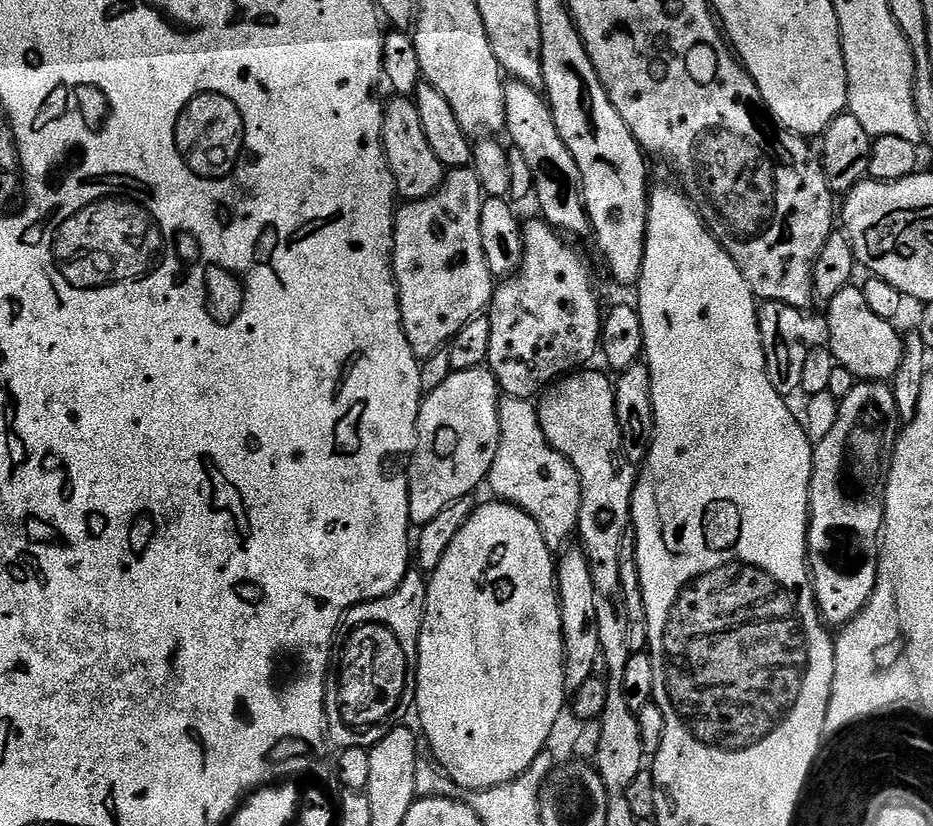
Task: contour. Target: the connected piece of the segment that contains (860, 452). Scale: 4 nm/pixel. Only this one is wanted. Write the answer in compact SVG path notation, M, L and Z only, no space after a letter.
M856 382L853 389L839 401L837 420L830 428L830 434L814 444L812 454L812 481L808 495L808 571L812 577L812 593L816 595L816 606L825 625L843 626L849 624L864 608L876 585L876 561L878 559L878 537L884 531L884 482L886 479L886 457L890 452L890 437L897 431L898 417L891 387L884 382Z

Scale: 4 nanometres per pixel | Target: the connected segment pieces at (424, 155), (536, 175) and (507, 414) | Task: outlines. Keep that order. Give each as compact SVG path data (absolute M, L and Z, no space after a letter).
M393 95L392 101L383 105L384 129L382 142L386 162L390 166L390 174L396 183L396 194L401 201L421 200L444 185L446 169L434 150L430 150L430 142L426 142L426 134L422 134L422 122L418 118L415 99Z
M509 79L504 85L504 101L504 132L512 139L511 147L522 150L522 158L526 158L526 166L530 166L534 200L540 203L539 215L561 234L587 237L590 225L584 205L584 191L580 189L580 171L574 162L574 154L566 150L562 134L558 134L558 126L554 126L554 114L547 99L520 80Z
M504 396L496 409L500 441L494 462L488 471L487 487L492 487L492 492L496 495L493 497L497 501L513 504L530 514L530 518L538 522L538 530L542 530L542 538L546 538L548 548L563 549L569 543L568 535L571 532L573 535L580 523L580 475L576 473L574 466L570 466L570 462L566 462L566 458L562 458L562 454L558 454L558 450L548 445L548 439L540 425L540 413L532 400Z

